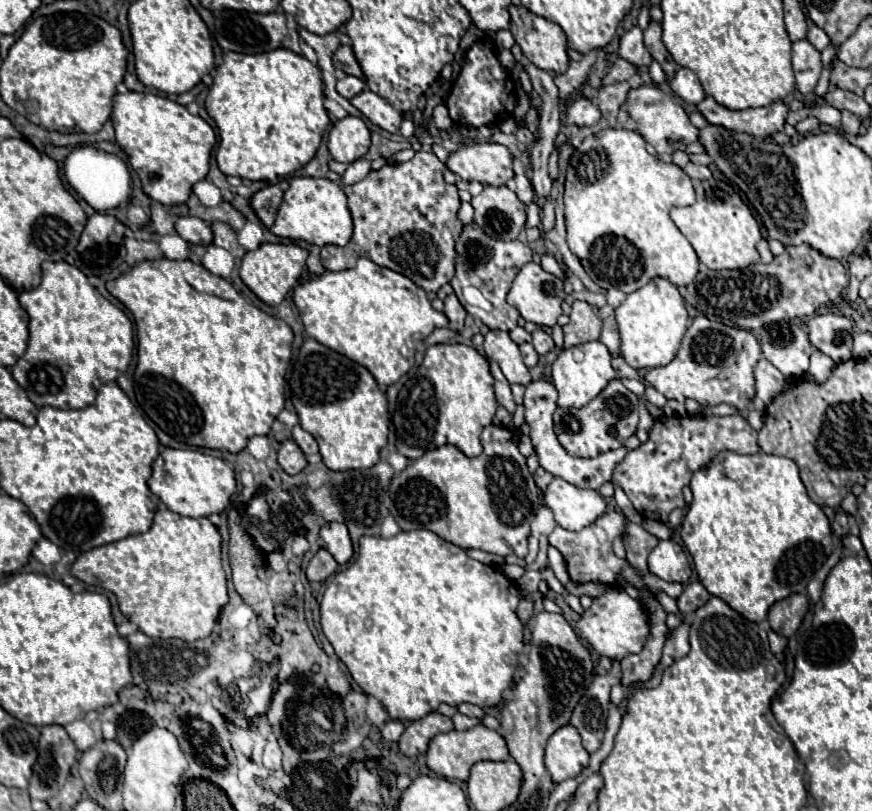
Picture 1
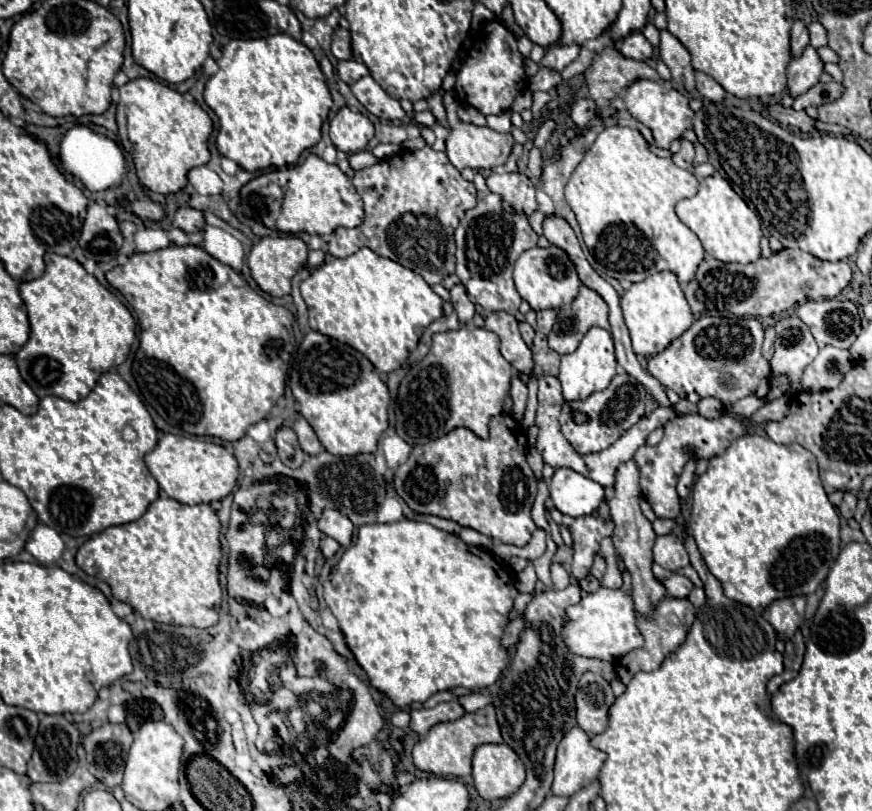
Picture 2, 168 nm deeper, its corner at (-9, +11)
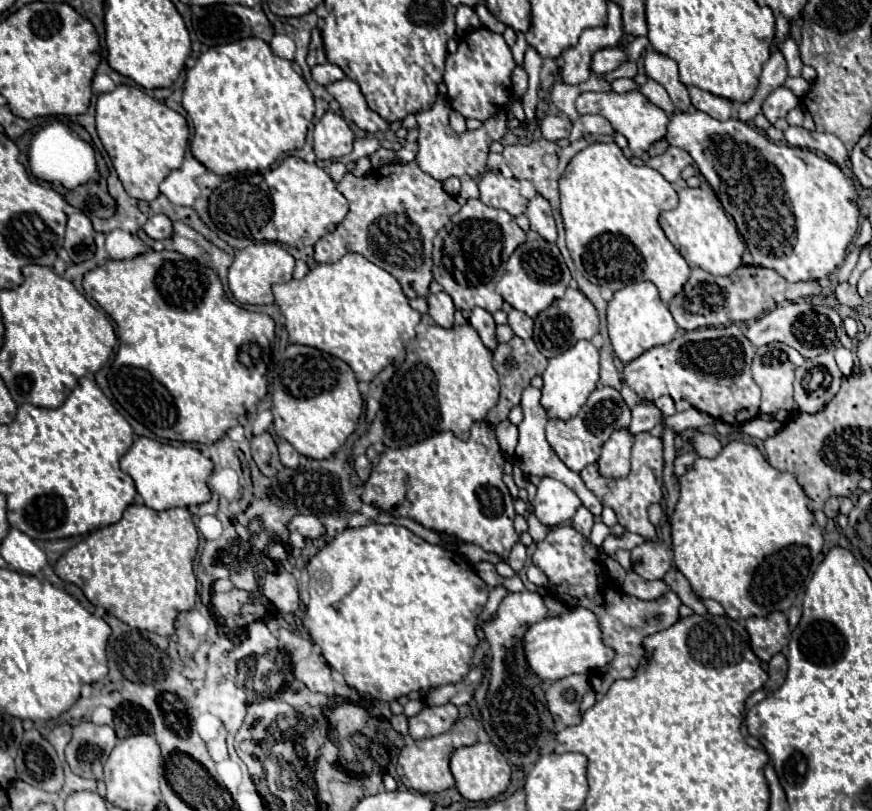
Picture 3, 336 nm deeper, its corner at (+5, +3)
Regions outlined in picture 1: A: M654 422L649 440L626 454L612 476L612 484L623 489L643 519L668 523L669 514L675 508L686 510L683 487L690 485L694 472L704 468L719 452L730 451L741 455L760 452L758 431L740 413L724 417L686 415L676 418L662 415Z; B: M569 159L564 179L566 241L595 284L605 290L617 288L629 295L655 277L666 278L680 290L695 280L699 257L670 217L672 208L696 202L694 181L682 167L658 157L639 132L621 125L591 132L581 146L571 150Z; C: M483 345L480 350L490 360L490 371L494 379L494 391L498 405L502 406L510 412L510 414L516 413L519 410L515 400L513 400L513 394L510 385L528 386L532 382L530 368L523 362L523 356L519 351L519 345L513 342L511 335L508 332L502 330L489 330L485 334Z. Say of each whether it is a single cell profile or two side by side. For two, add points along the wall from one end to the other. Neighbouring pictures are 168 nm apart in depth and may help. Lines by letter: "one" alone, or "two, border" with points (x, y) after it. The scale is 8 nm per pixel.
A: one
B: one
C: two, border (490, 361), (492, 360), (498, 366), (504, 378), (510, 384)

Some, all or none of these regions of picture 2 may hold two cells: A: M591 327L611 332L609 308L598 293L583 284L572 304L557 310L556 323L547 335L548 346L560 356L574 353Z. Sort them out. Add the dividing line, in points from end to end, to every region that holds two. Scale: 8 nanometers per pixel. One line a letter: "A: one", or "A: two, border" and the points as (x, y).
A: one

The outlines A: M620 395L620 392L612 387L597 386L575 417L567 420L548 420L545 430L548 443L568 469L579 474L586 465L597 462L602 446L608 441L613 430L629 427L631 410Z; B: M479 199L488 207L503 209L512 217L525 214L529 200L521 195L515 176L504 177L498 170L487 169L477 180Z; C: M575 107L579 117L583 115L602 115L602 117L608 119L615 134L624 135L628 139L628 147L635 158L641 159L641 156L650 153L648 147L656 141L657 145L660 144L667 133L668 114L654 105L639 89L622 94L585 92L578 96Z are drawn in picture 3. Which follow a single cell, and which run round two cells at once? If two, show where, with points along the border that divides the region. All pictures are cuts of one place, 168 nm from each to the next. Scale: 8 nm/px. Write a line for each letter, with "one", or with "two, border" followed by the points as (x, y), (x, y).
A: one
B: one
C: one

